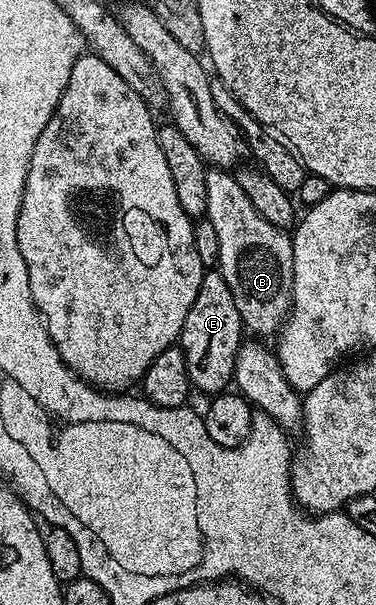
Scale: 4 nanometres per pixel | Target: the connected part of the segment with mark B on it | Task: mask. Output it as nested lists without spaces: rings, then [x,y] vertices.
[[[227,170],[208,171],[205,178],[207,194],[206,219],[213,222],[213,230],[217,230],[217,246],[219,247],[219,263],[217,270],[229,282],[229,290],[233,294],[233,302],[237,302],[237,314],[241,314],[241,322],[248,333],[256,332],[256,337],[274,337],[283,326],[287,313],[291,311],[291,295],[293,294],[293,246],[291,237],[286,231],[273,222],[265,222],[257,210],[253,210],[253,202],[237,186],[234,175]]]

